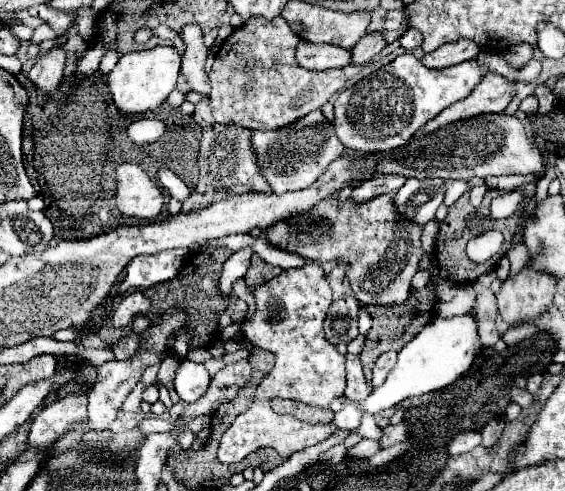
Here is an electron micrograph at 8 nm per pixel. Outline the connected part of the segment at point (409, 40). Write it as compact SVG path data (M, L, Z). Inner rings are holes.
M410 28L410 30L400 38L400 46L402 46L404 50L420 48L420 46L422 46L422 32L416 30L416 28Z

